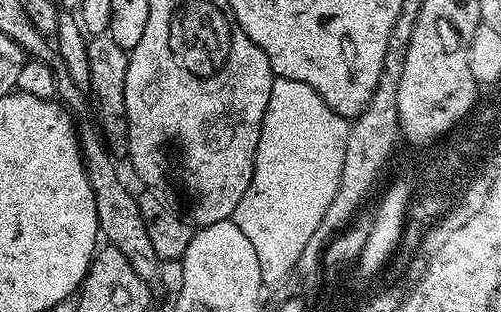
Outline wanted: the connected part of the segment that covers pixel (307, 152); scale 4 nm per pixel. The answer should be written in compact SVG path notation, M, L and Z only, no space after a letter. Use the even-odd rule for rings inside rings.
M274 77L271 100L267 100L267 112L263 116L263 128L259 132L259 148L255 152L255 168L239 208L235 208L232 221L251 240L255 256L259 256L259 272L262 283L277 283L289 269L306 240L315 236L323 212L335 200L335 188L339 188L339 176L343 172L343 152L347 148L350 123L335 111L307 84L299 80Z

